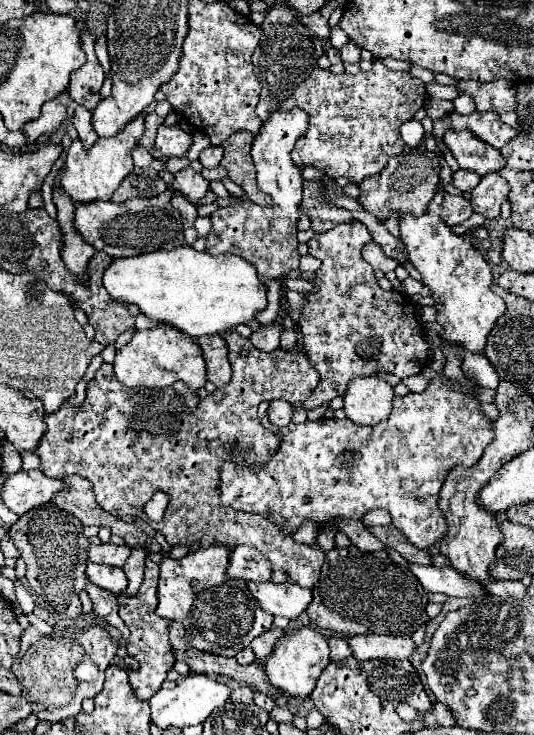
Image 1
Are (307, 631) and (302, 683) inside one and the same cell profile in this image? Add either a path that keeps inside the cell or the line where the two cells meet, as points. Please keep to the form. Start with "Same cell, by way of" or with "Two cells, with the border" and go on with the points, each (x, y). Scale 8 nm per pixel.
Same cell, by way of (306, 657)

